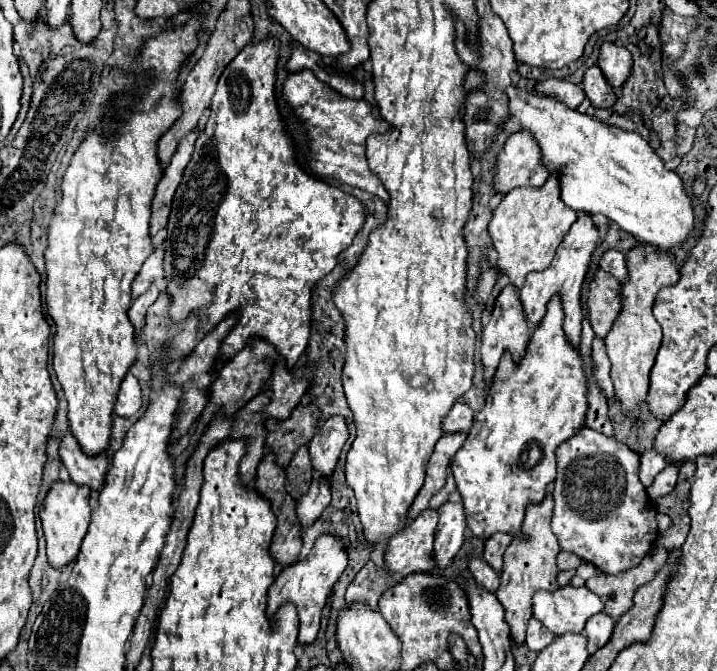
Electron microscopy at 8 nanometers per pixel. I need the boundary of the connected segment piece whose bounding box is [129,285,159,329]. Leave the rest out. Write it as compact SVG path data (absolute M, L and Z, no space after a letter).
M151 285L141 297L137 297L131 307L129 307L129 321L133 323L135 329L139 329L141 325L145 325L145 311L155 303L155 299L159 297L159 289L155 285Z

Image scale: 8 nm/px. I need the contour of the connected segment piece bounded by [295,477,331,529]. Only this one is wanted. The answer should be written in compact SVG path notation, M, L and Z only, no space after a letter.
M313 479L309 491L297 501L297 517L303 529L307 529L315 519L319 519L319 515L323 513L323 509L329 505L331 501L331 491L329 491L329 479Z

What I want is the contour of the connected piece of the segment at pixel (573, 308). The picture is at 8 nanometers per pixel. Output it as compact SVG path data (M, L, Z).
M583 213L575 223L573 227L569 229L569 233L563 237L561 245L557 247L555 251L555 259L553 263L541 271L541 273L529 273L525 277L525 285L519 289L519 299L521 299L521 305L523 305L523 313L529 321L531 327L535 327L545 311L547 311L547 303L553 295L561 295L561 305L565 309L565 321L563 321L563 331L565 331L565 337L569 343L573 343L573 347L579 349L579 343L581 343L581 283L585 279L585 273L587 273L587 265L591 261L591 253L593 249L597 247L599 243L599 233L591 221L591 217L587 213Z

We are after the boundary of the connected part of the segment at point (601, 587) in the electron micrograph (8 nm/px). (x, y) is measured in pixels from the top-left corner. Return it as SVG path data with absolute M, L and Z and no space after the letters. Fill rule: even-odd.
M657 541L657 545L649 551L649 555L637 567L631 567L629 571L623 571L619 575L591 577L585 581L585 587L601 597L605 605L603 609L605 615L619 619L631 607L633 593L641 585L649 583L657 575L657 571L667 563L667 555L669 553Z

